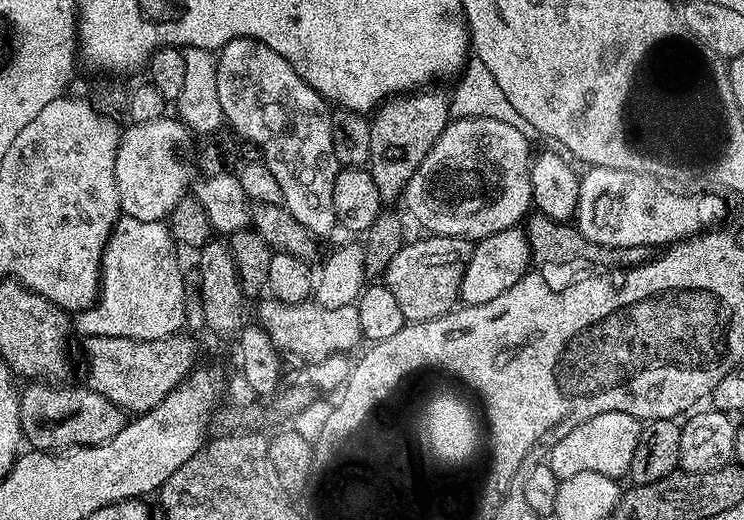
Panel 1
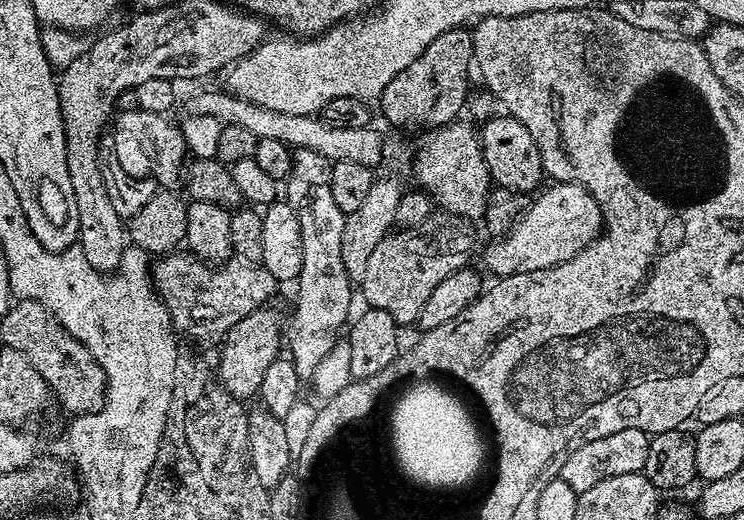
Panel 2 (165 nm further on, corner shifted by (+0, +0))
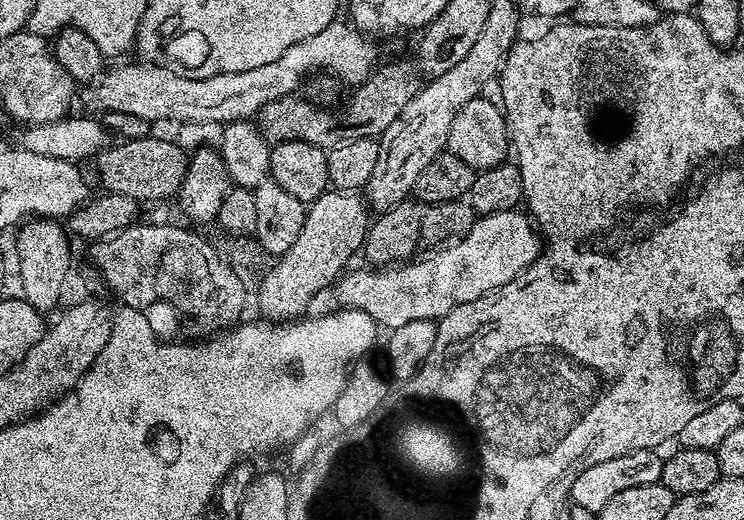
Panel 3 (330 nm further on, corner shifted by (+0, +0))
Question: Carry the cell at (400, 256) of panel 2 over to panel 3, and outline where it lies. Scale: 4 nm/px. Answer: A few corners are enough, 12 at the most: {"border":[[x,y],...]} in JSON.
{"border":[[409,198],[371,221],[362,256],[408,262],[478,219],[463,199]]}

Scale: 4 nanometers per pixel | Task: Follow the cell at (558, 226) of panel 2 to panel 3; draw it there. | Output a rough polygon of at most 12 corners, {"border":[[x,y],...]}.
{"border":[[480,216],[429,260],[353,267],[334,285],[381,329],[440,321],[518,278],[542,236]]}

